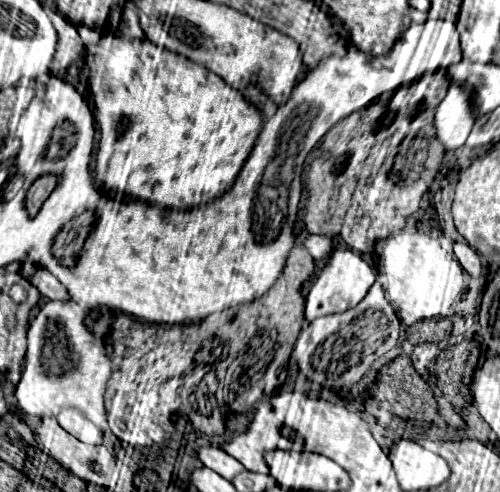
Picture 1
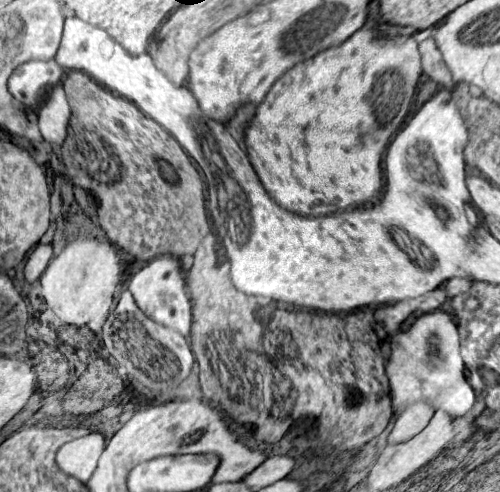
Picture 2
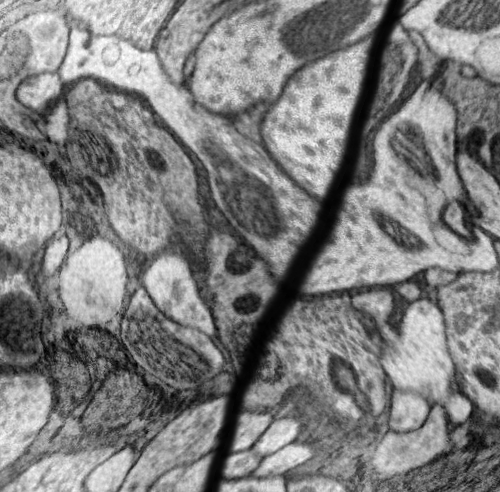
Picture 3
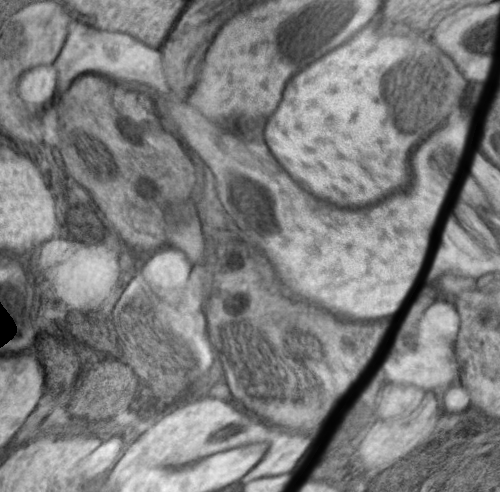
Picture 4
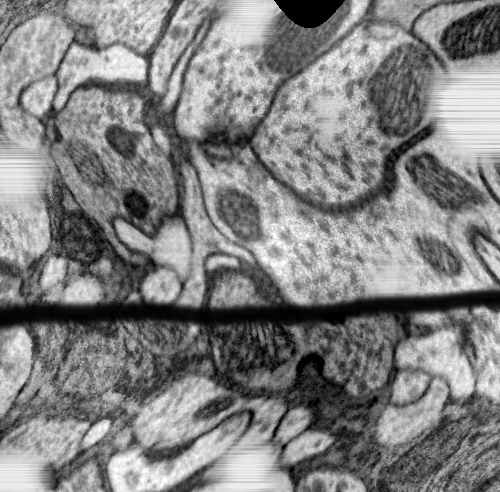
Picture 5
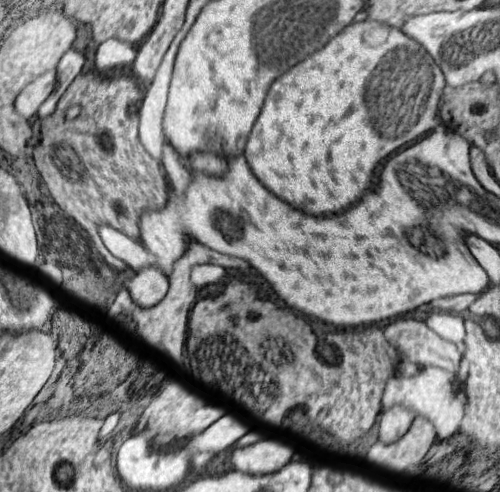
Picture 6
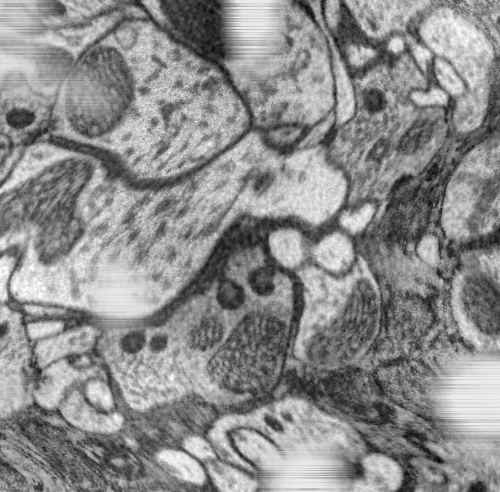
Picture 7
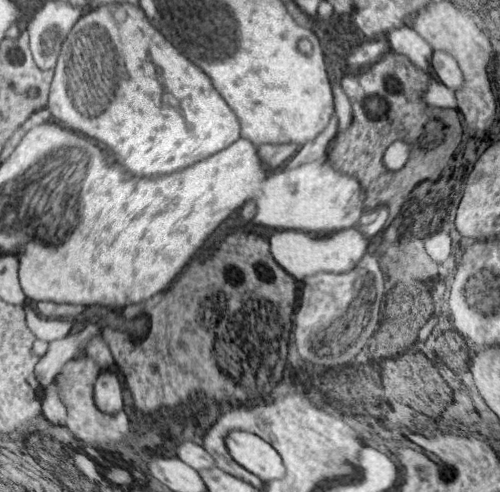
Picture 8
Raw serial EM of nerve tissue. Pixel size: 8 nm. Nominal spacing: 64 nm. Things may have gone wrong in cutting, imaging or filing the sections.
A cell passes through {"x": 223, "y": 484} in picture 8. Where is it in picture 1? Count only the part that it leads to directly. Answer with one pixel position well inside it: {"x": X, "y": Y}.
{"x": 245, "y": 484}

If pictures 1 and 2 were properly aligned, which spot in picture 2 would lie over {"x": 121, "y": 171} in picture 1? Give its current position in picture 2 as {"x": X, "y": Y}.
{"x": 359, "y": 189}

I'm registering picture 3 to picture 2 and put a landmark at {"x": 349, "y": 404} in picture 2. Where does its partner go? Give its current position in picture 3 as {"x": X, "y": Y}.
{"x": 344, "y": 381}

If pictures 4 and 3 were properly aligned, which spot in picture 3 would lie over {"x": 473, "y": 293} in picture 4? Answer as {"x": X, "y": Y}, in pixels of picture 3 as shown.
{"x": 456, "y": 291}

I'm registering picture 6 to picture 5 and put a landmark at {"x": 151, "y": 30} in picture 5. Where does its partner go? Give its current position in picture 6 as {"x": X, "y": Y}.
{"x": 147, "y": 17}

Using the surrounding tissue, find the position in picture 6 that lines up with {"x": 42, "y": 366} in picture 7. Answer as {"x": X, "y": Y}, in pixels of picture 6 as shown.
{"x": 450, "y": 376}

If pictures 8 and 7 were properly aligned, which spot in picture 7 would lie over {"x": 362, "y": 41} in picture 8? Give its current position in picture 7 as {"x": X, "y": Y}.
{"x": 367, "y": 38}

